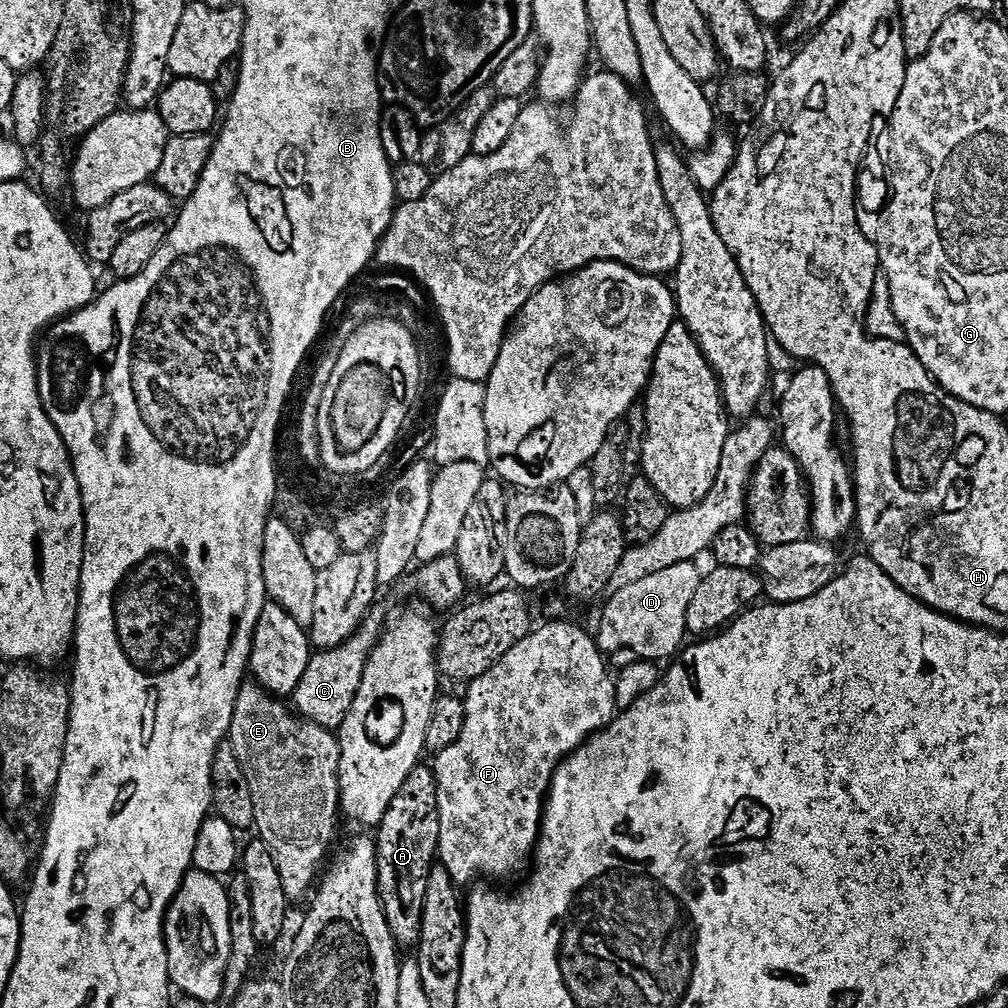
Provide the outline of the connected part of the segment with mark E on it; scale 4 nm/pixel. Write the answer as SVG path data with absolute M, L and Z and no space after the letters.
M246 682L238 690L238 702L234 706L234 718L228 731L227 743L240 763L246 782L250 782L256 819L254 828L255 831L260 831L257 832L259 839L264 840L274 854L274 866L278 866L278 874L282 874L282 890L286 890L288 899L292 902L302 899L304 895L307 897L321 875L320 863L329 859L328 847L336 836L336 815L339 817L342 812L340 741L337 733L301 719L283 699L267 692L261 684Z

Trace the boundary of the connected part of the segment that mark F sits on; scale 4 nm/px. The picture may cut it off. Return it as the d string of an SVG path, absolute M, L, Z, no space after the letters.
M548 622L548 623L552 623L552 624L544 624L544 625L542 625L542 626L541 626L541 628L540 628L540 625L539 625L539 627L537 627L537 628L536 628L536 629L535 629L535 630L533 630L533 631L531 631L531 632L529 632L529 633L528 633L528 636L527 636L527 637L526 637L526 638L522 638L522 642L518 642L518 646L514 646L514 650L510 650L510 654L506 654L506 658L502 658L502 659L501 659L501 660L500 660L500 661L499 661L499 662L497 662L497 664L496 664L496 665L494 665L494 666L493 666L493 667L492 667L492 668L491 668L491 669L490 669L490 670L486 670L486 674L482 674L482 675L481 675L481 676L479 676L479 677L478 677L478 678L477 678L477 680L474 680L474 681L471 681L471 683L469 683L469 684L468 684L468 685L467 685L467 688L466 688L466 689L468 689L468 693L466 693L466 694L465 694L465 693L463 693L463 696L462 696L462 699L463 699L463 701L464 701L464 709L465 709L465 710L466 710L466 726L462 726L462 738L458 738L458 742L454 742L454 746L446 746L446 750L442 750L442 751L441 751L441 752L438 752L438 753L435 753L435 756L434 756L434 760L436 760L436 764L435 764L435 763L434 763L434 771L435 771L435 773L436 773L436 785L437 785L437 786L438 786L438 818L439 818L439 819L440 819L440 833L439 833L439 834L438 834L438 842L439 842L439 843L440 843L440 847L439 847L439 849L438 849L438 860L439 860L439 863L440 863L440 864L441 864L441 865L442 865L442 866L443 866L443 867L444 867L444 869L445 869L445 870L447 870L447 872L448 872L448 873L449 873L449 874L450 874L450 878L451 878L451 879L452 879L452 880L453 880L453 882L454 882L454 883L456 883L456 885L458 885L458 886L464 886L464 884L468 884L468 883L469 883L469 884L468 884L468 885L471 885L471 884L472 884L472 883L473 883L473 882L476 882L476 881L472 881L472 882L471 882L471 880L476 880L476 879L478 879L478 878L479 878L479 876L485 876L485 878L486 878L486 879L488 879L488 880L485 880L485 881L488 881L488 882L496 882L496 881L492 881L492 880L508 880L508 879L510 879L510 878L511 878L511 876L512 876L512 875L514 875L514 874L515 874L515 872L520 872L520 871L522 871L522 870L523 870L523 868L524 868L524 867L525 867L525 868L524 868L524 871L525 871L525 869L527 869L527 868L528 868L528 867L529 867L529 864L530 864L530 861L531 861L531 860L532 860L532 859L533 859L533 856L534 856L534 853L535 853L535 850L536 850L536 841L537 841L537 840L539 840L539 839L540 839L540 822L541 822L541 820L543 820L543 819L544 819L544 806L545 806L545 803L546 803L546 797L547 797L547 795L548 795L548 787L549 787L549 786L550 786L550 785L552 785L552 775L554 775L554 774L555 774L555 772L556 772L556 767L557 767L557 766L558 766L558 765L559 765L559 764L560 764L560 762L561 762L561 761L562 761L562 760L565 760L565 759L566 759L566 757L568 757L568 755L570 755L570 754L571 754L571 753L572 753L572 752L574 752L574 751L576 751L576 749L577 749L577 748L581 748L581 747L582 747L582 746L583 746L583 745L584 745L584 744L587 744L587 743L588 743L588 741L589 741L589 740L591 740L591 739L592 739L592 737L593 737L593 736L595 736L595 735L596 735L596 733L597 733L597 732L601 732L601 730L603 730L603 729L604 729L604 728L605 728L605 727L606 727L606 725L608 725L608 724L611 724L611 723L612 723L612 721L613 721L613 720L615 720L615 719L616 719L616 717L617 717L617 715L618 715L618 709L617 709L617 707L616 707L616 682L615 682L615 679L612 679L612 678L610 678L610 672L609 672L609 669L608 669L608 668L607 668L607 667L606 667L606 656L605 656L605 653L603 653L603 652L601 652L601 651L600 651L600 645L599 645L599 644L597 644L597 643L596 643L596 641L595 641L595 639L594 639L594 636L593 636L593 633L592 633L592 632L591 632L591 631L590 631L590 632L589 632L589 633L588 633L588 632L583 632L583 630L582 630L582 629L580 629L580 628L579 628L579 626L578 626L578 625L576 625L576 624L560 624L560 623L564 623L564 622Z

